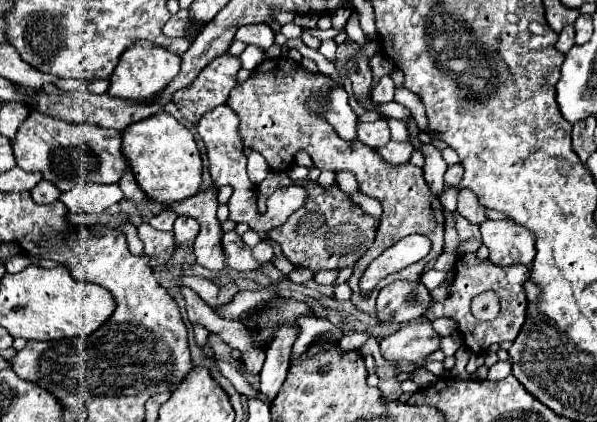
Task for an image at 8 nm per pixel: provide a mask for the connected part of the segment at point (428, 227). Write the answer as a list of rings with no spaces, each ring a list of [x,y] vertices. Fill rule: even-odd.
[[[288,56],[280,58],[268,58],[260,66],[254,68],[250,78],[238,86],[232,88],[226,104],[238,114],[240,118],[240,140],[244,142],[246,148],[252,148],[260,152],[270,170],[274,172],[286,172],[294,164],[296,152],[304,150],[308,156],[314,160],[314,166],[320,170],[350,170],[360,186],[360,192],[376,198],[382,204],[382,222],[376,234],[376,240],[372,248],[360,258],[360,262],[354,264],[352,276],[348,278],[348,286],[352,288],[350,302],[366,312],[366,314],[376,314],[376,296],[378,292],[396,280],[420,280],[426,264],[434,260],[436,256],[442,254],[444,250],[444,210],[438,198],[432,196],[422,168],[416,168],[412,164],[402,164],[402,166],[388,166],[370,146],[364,146],[362,142],[346,142],[338,138],[336,130],[326,122],[326,118],[320,118],[320,114],[312,114],[306,106],[306,98],[316,93],[322,95],[330,89],[332,81],[324,74],[312,74],[306,72],[298,62],[294,62]],[[410,234],[424,234],[430,238],[432,248],[428,256],[424,256],[420,262],[414,262],[406,266],[404,270],[386,276],[384,280],[378,282],[374,292],[364,298],[360,296],[358,290],[358,280],[366,266],[382,254],[386,248],[394,246],[398,240]]]

